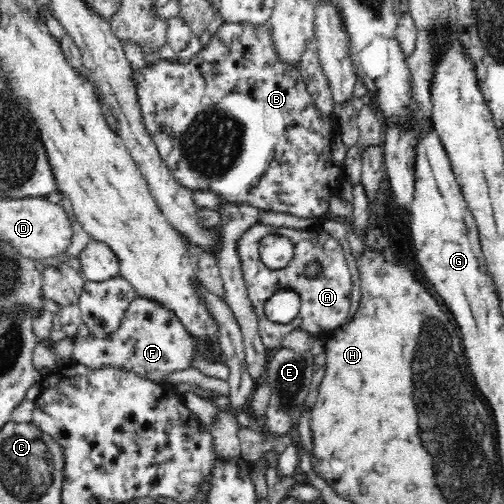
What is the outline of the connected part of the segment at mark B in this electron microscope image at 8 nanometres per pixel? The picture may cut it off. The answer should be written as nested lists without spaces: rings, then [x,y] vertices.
[[[226,21],[216,34],[211,36],[210,42],[200,49],[193,61],[181,63],[178,60],[159,58],[140,70],[137,80],[137,97],[140,103],[144,124],[152,140],[158,147],[162,160],[170,167],[176,180],[187,189],[214,191],[222,200],[233,203],[244,203],[267,211],[290,213],[299,217],[320,217],[328,212],[328,200],[338,193],[344,184],[344,158],[346,158],[346,144],[340,139],[340,150],[336,150],[336,121],[333,114],[322,115],[316,107],[310,91],[308,91],[305,76],[300,73],[298,64],[288,63],[280,56],[272,39],[272,27],[269,22],[260,24],[250,21]]]

